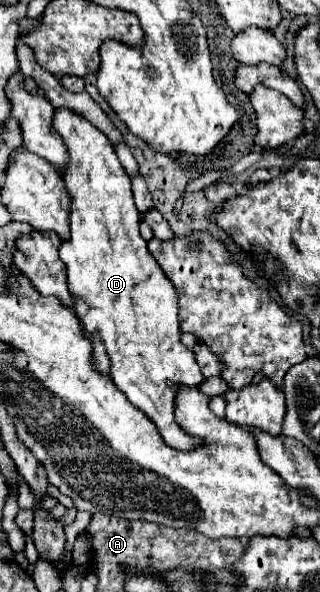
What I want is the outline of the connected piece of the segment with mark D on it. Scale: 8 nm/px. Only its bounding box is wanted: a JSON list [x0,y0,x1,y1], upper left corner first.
[54,109,202,451]

